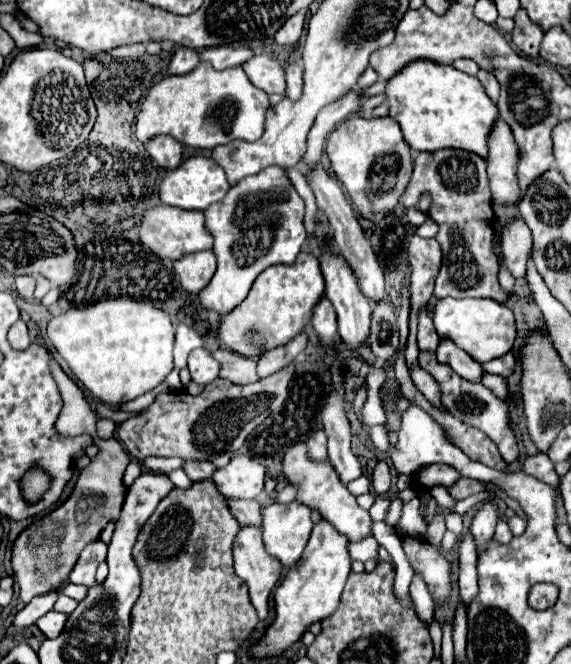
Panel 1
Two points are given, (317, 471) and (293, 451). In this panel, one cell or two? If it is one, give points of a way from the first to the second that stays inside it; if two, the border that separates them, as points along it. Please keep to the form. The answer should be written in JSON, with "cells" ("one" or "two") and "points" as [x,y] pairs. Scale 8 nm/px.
{"cells":"one","points":[[302,464]]}

